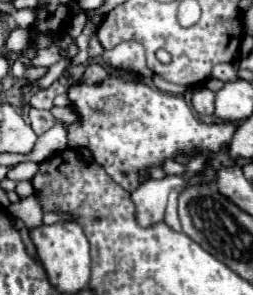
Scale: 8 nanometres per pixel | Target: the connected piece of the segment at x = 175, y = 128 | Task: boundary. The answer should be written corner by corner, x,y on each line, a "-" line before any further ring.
91,63
87,65
81,83
73,83
67,91
69,101
73,105
73,111
77,113
77,123
67,125
67,139
69,147
85,147
91,151
93,159
101,163
107,171
107,175
119,183
123,189
133,193
141,181
139,171
147,171
151,167
163,165
165,159
173,159
177,155
191,155
191,153
219,153
221,149
227,149
235,131
237,123
231,121
219,121
219,123
203,123
199,121
185,99
181,95
163,93
157,87
149,87
147,83
139,79
125,79
119,73
109,73
103,65

